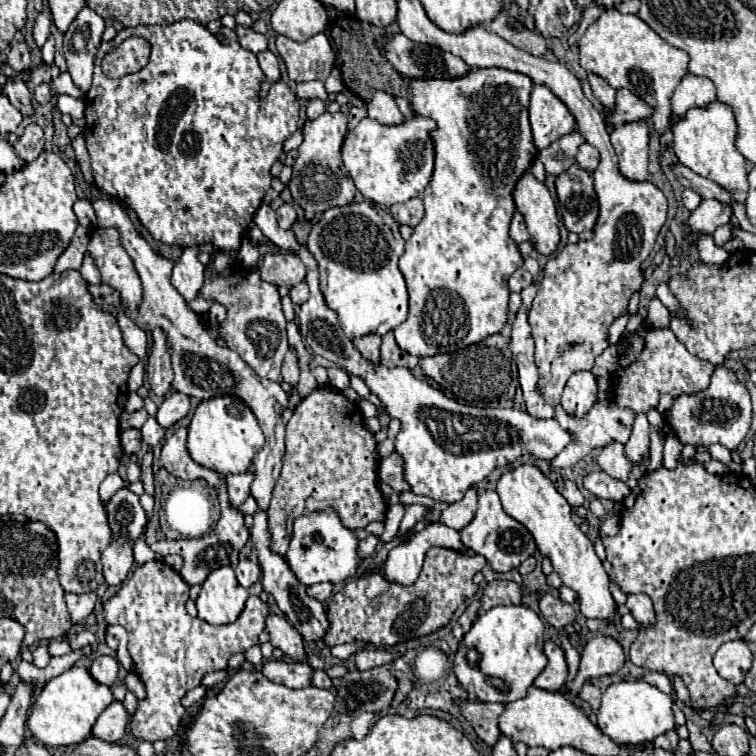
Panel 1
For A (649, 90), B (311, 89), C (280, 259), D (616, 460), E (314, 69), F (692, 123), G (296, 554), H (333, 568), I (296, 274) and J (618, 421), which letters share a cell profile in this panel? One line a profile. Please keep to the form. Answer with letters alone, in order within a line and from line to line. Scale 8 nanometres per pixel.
A
B
C I
D
E
F
G H
J

